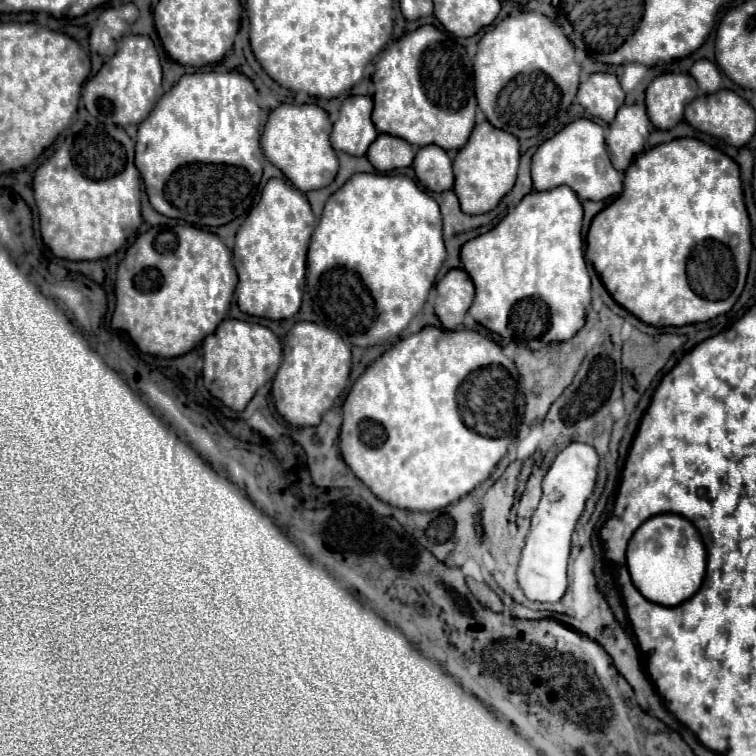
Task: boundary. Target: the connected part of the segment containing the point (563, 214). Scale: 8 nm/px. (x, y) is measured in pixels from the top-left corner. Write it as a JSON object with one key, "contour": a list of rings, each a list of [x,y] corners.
{"contour":[[[562,185],[562,187],[556,187],[552,191],[542,191],[542,193],[532,191],[532,193],[528,193],[494,229],[490,229],[484,235],[478,235],[476,239],[468,241],[462,247],[462,267],[472,277],[474,287],[476,287],[476,297],[474,297],[472,307],[470,307],[470,315],[480,325],[484,325],[486,329],[498,333],[504,341],[520,341],[528,349],[544,349],[550,343],[572,339],[582,329],[584,313],[586,313],[586,307],[590,305],[590,275],[588,275],[586,261],[584,261],[584,253],[582,253],[582,233],[580,233],[580,229],[582,229],[582,203],[580,203],[580,199],[576,197],[576,193],[570,187]]]}

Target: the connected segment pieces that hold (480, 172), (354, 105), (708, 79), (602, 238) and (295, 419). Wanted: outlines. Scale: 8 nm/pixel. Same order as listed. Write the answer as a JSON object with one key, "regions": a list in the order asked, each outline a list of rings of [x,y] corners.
{"regions":[[[[488,121],[478,123],[468,139],[468,143],[458,151],[454,159],[454,193],[460,199],[460,207],[468,215],[480,215],[492,211],[500,199],[514,187],[516,171],[518,171],[518,139],[508,135],[508,131],[500,131],[492,127]]],[[[348,97],[340,107],[340,117],[330,135],[332,147],[348,155],[366,155],[370,143],[378,137],[370,115],[372,97]]],[[[698,59],[692,69],[690,69],[690,75],[696,79],[698,87],[702,93],[714,93],[720,89],[720,83],[722,83],[722,77],[720,77],[720,71],[718,67],[708,61],[708,59]]],[[[682,137],[674,139],[668,143],[660,143],[644,153],[640,153],[634,161],[632,167],[628,167],[626,177],[624,177],[624,191],[608,203],[594,219],[586,235],[586,255],[592,261],[596,273],[600,275],[602,283],[606,285],[608,293],[620,303],[626,311],[636,315],[640,321],[654,325],[654,327],[680,327],[680,325],[690,325],[690,323],[702,323],[710,321],[722,313],[728,313],[732,305],[738,301],[744,283],[746,283],[746,273],[748,273],[748,263],[750,263],[750,253],[752,253],[752,241],[750,241],[750,219],[744,207],[744,197],[742,197],[742,183],[740,183],[740,169],[734,159],[730,159],[726,153],[720,149],[692,137]]],[[[300,321],[281,340],[283,361],[272,383],[272,399],[276,411],[292,425],[318,425],[322,413],[328,411],[344,391],[350,375],[350,347],[328,327]]]]}

